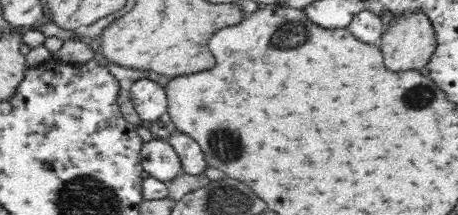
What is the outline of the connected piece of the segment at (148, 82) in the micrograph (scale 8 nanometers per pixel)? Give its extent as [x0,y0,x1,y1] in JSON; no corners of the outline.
[129,79,167,126]

